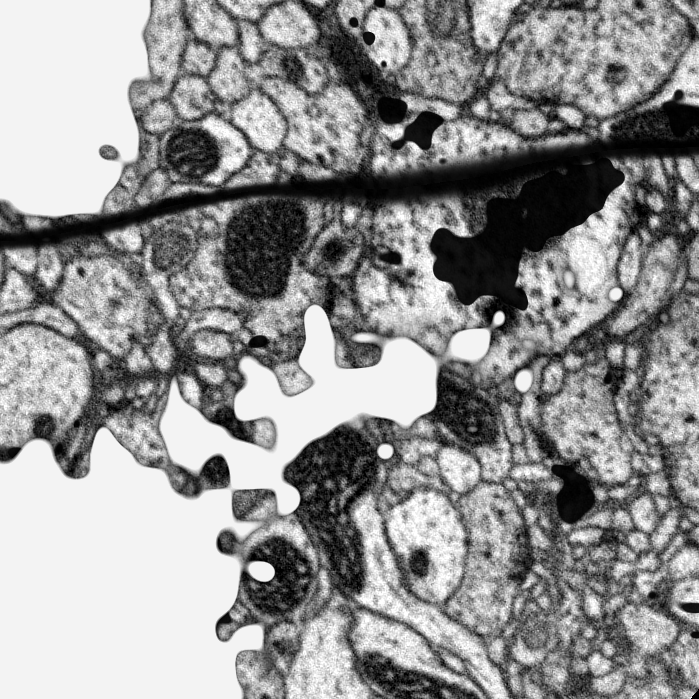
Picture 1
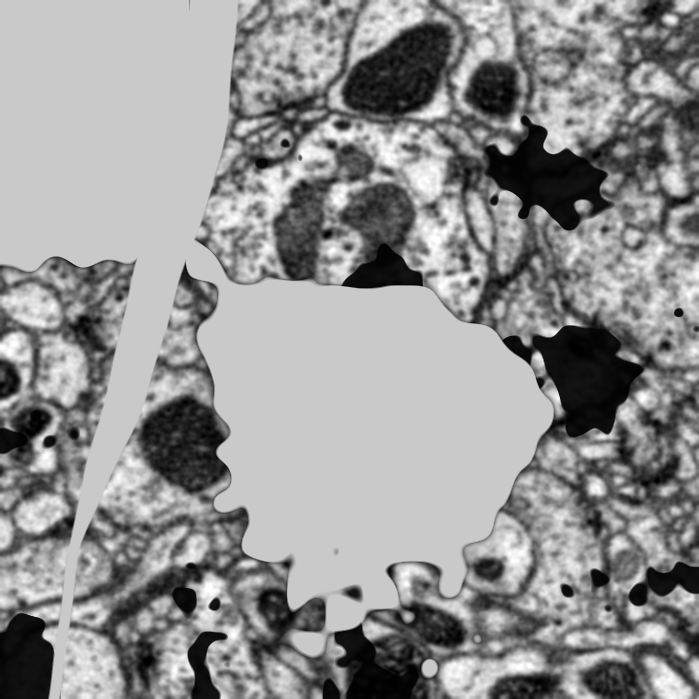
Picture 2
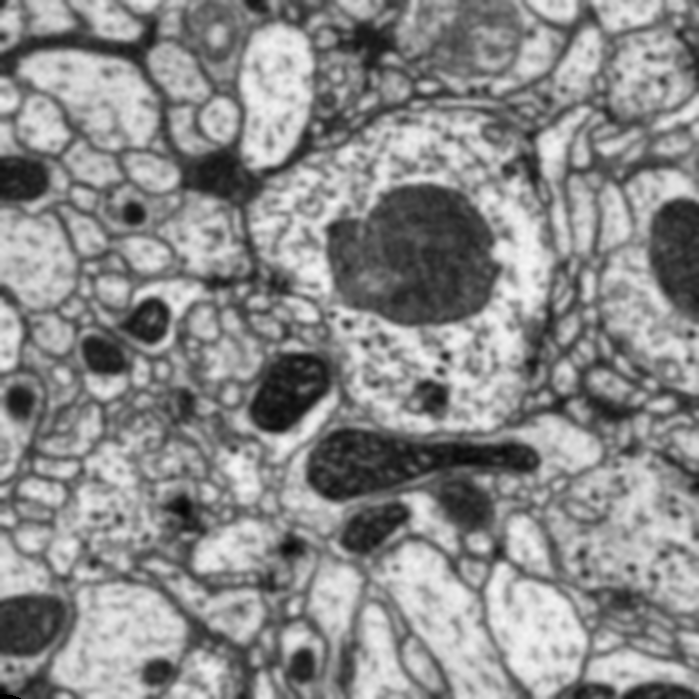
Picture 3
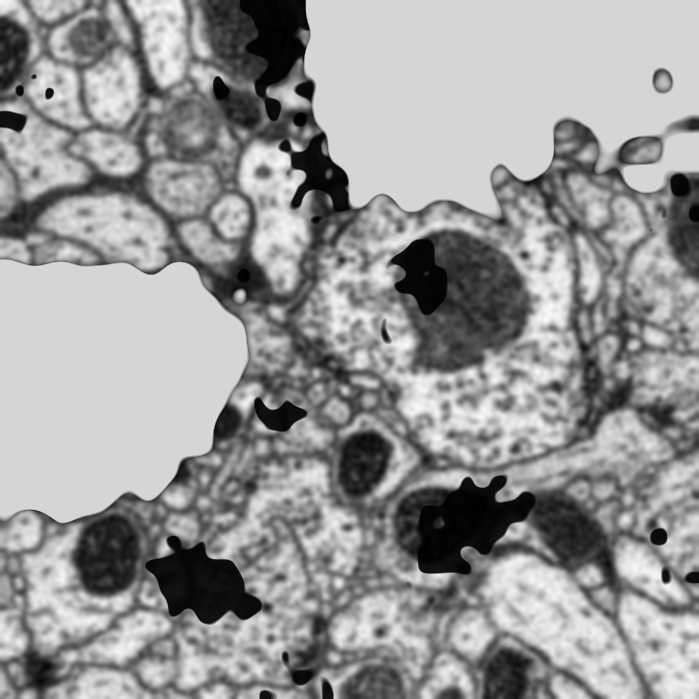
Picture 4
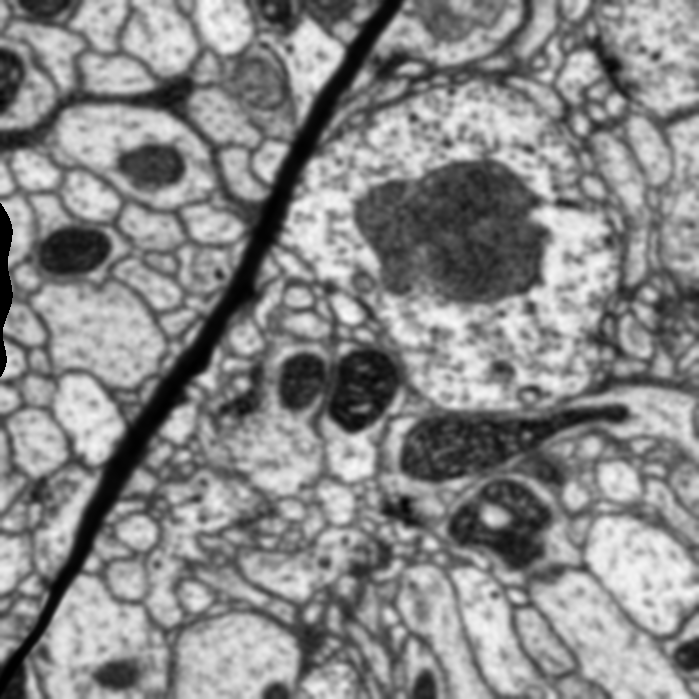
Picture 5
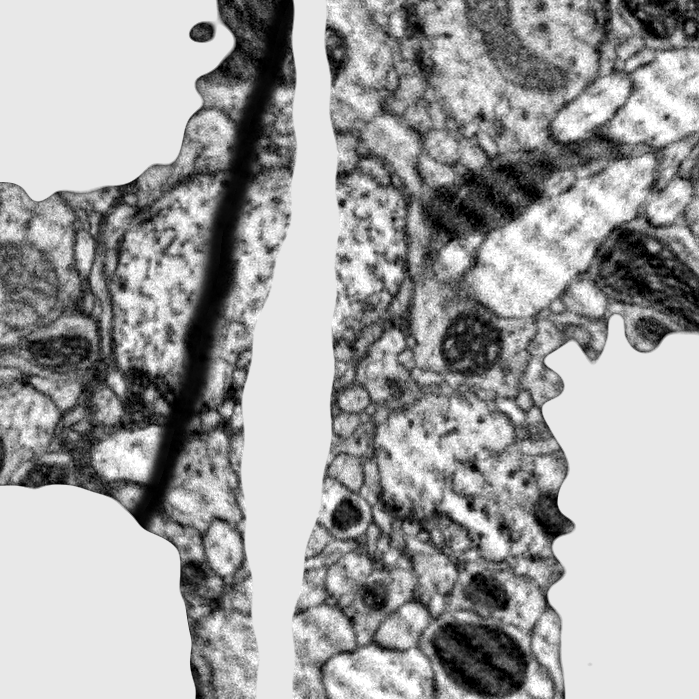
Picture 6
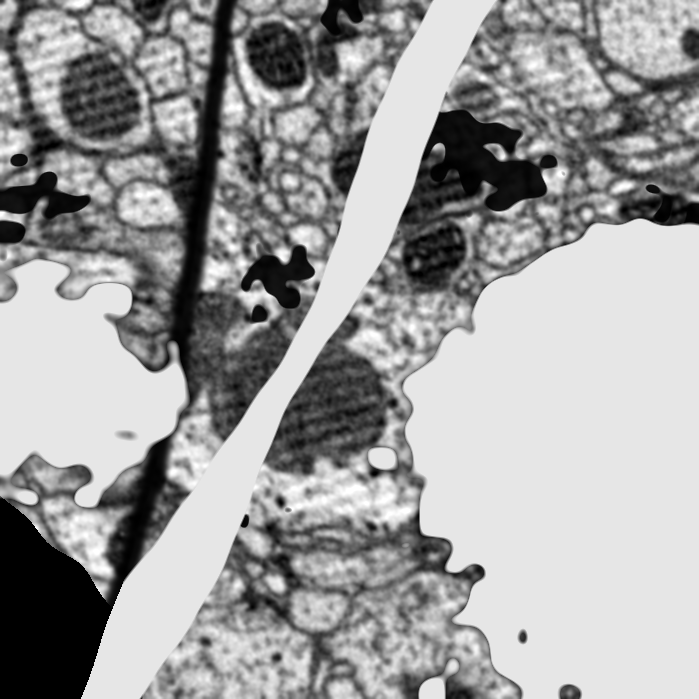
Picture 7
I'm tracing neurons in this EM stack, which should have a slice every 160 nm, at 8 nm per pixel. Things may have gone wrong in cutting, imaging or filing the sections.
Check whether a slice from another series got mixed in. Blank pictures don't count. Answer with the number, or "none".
none

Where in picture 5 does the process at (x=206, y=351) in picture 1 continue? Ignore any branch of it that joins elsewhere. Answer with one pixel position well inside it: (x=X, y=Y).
(x=335, y=498)

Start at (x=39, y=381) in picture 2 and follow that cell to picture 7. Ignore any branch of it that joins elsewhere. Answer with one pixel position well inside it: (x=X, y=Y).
(x=295, y=126)

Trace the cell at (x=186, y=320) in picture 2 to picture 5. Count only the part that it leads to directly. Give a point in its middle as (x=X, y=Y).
(x=308, y=325)

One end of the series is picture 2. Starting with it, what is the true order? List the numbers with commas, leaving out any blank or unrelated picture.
2, 1, 7, 5, 3, 4, 6

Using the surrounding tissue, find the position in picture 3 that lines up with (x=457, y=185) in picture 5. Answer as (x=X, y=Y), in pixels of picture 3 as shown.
(x=423, y=204)

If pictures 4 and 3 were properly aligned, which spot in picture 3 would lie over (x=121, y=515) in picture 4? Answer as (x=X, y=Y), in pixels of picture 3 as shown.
(x=44, y=378)

